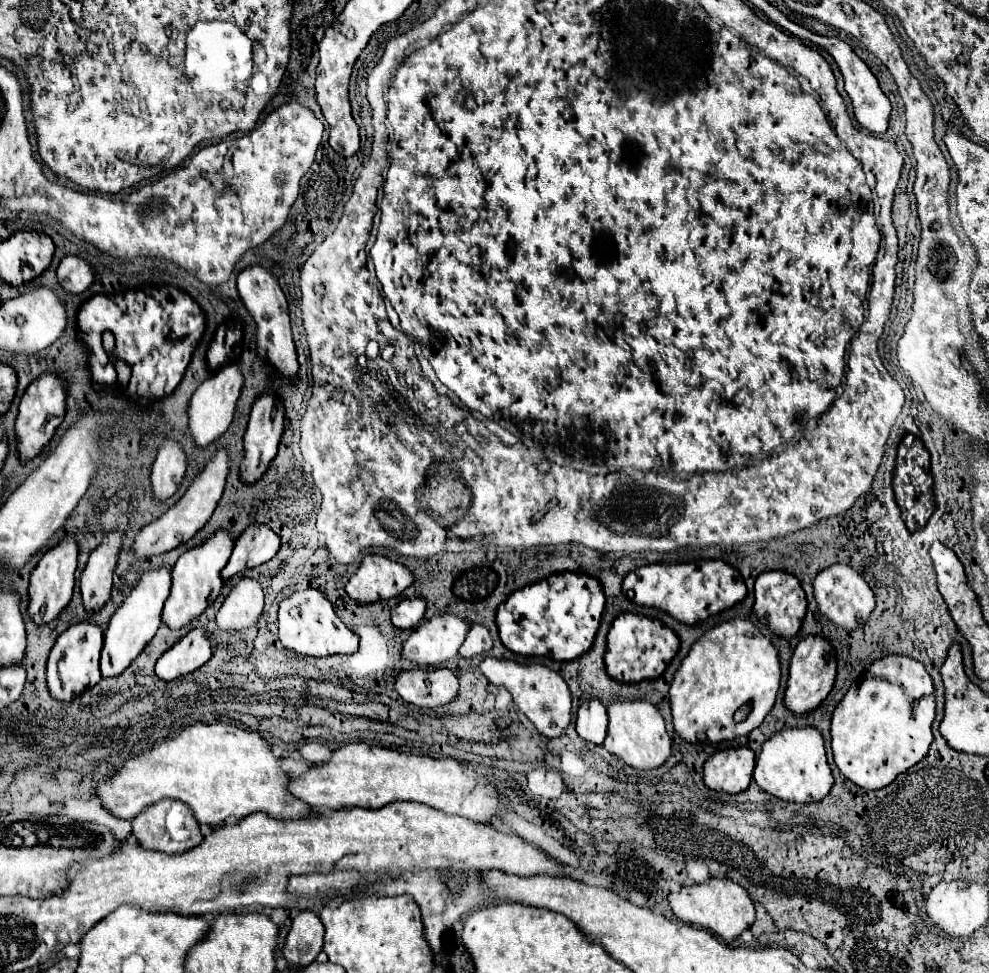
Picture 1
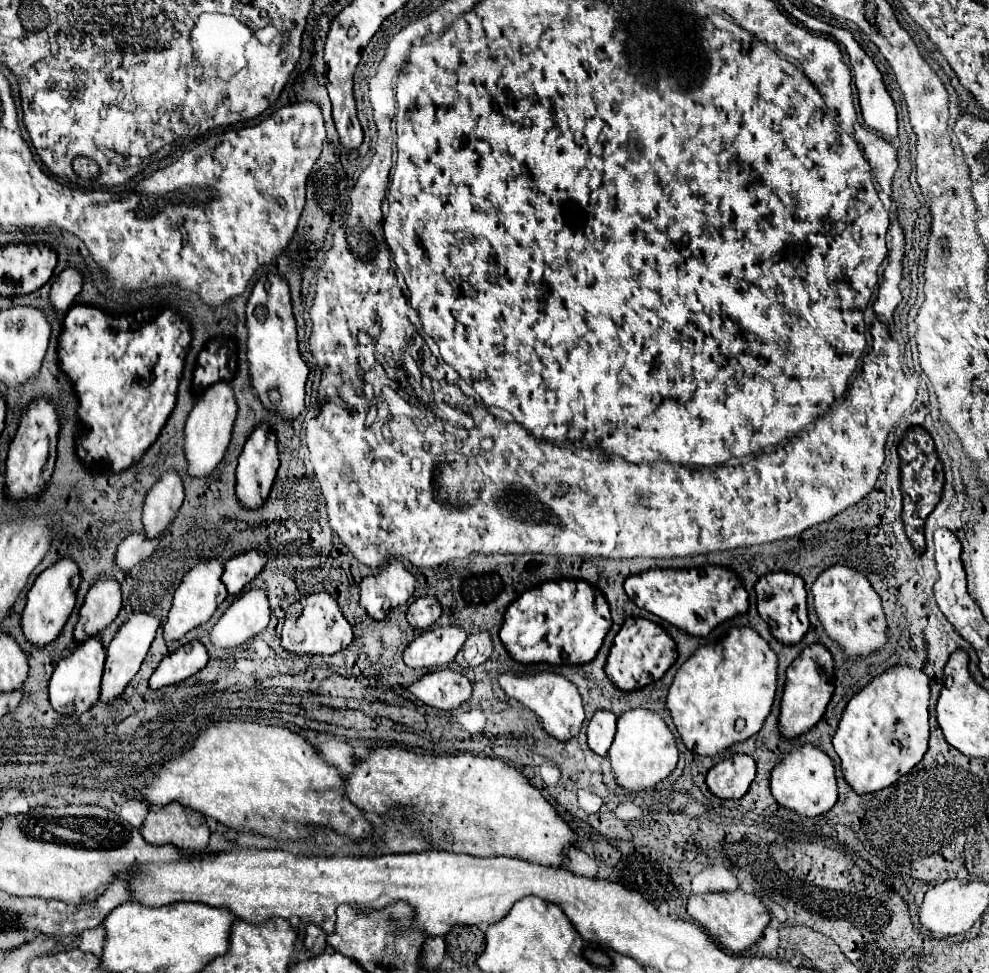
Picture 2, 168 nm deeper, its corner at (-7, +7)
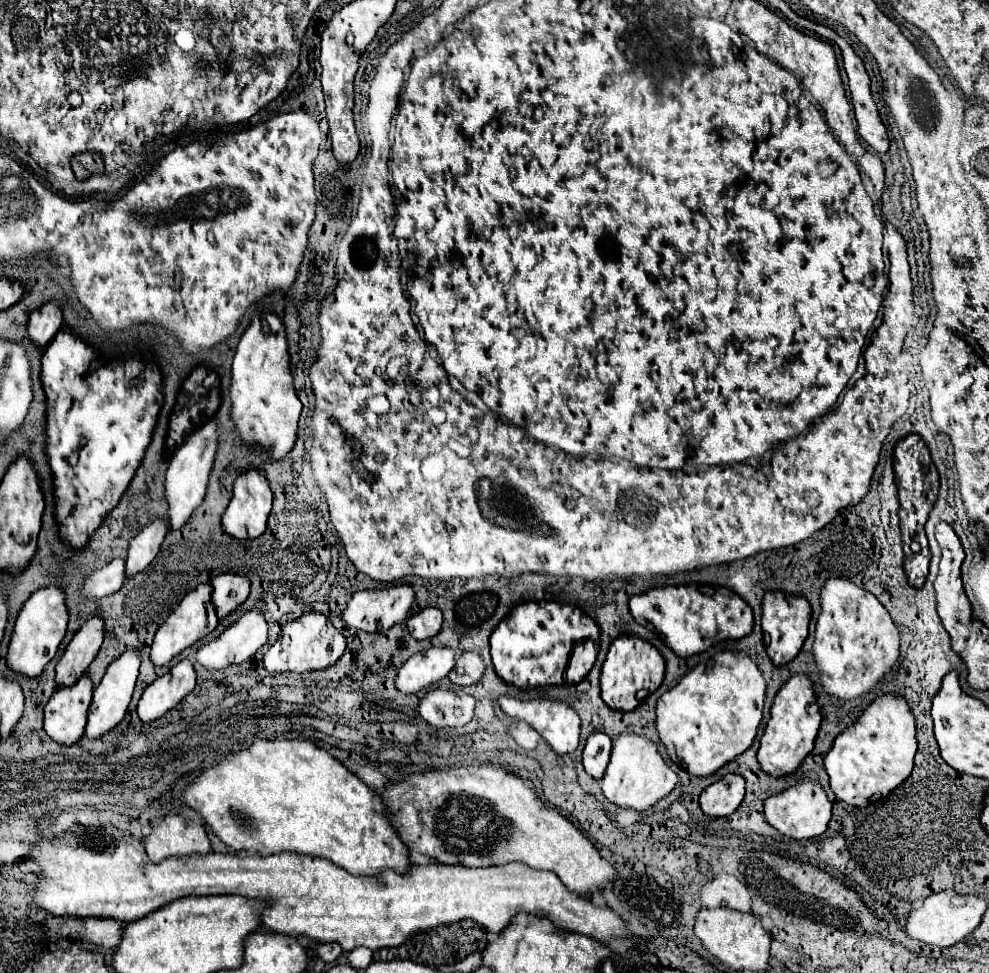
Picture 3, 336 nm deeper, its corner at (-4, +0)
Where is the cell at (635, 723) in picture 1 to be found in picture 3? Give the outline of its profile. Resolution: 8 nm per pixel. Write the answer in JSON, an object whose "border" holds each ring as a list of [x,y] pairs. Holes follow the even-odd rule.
{"border":[[[623,732],[613,740],[611,760],[605,770],[605,776],[601,778],[601,790],[609,802],[623,808],[647,810],[663,796],[667,796],[677,782],[679,776],[669,768],[669,764],[661,758],[657,746],[647,736],[635,732]]]}

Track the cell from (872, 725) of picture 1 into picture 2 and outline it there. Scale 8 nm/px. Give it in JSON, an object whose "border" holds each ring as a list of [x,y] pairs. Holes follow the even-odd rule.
{"border":[[[892,667],[880,677],[874,677],[844,709],[838,731],[832,739],[834,751],[840,757],[840,769],[846,783],[856,793],[874,793],[884,787],[890,787],[898,777],[906,775],[916,763],[922,761],[928,749],[928,701],[930,701],[930,681],[920,669],[912,667]]]}

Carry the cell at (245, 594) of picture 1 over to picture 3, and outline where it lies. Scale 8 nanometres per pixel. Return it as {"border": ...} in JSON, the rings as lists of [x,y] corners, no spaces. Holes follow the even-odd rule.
{"border":[[[259,610],[245,612],[235,624],[225,628],[215,640],[197,650],[197,662],[207,670],[223,670],[255,656],[267,642],[267,622]]]}

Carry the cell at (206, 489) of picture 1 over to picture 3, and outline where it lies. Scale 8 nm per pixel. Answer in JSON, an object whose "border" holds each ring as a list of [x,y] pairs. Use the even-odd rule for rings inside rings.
{"border":[[[113,558],[105,568],[95,570],[87,580],[81,590],[83,596],[87,598],[103,598],[113,592],[117,592],[123,582],[125,582],[125,558]]]}

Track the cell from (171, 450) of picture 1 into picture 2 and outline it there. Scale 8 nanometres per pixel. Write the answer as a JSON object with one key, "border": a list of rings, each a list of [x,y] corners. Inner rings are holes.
{"border":[[[168,471],[160,477],[160,481],[148,491],[148,497],[144,501],[144,535],[146,539],[154,539],[162,535],[172,521],[176,519],[176,513],[182,505],[184,491],[180,475],[174,471]]]}

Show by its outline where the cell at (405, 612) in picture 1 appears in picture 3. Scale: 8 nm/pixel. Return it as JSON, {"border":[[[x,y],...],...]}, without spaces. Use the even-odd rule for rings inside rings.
{"border":[[[425,608],[413,614],[411,618],[407,618],[407,628],[413,638],[425,640],[425,638],[433,638],[441,630],[441,622],[443,616],[439,608]]]}

